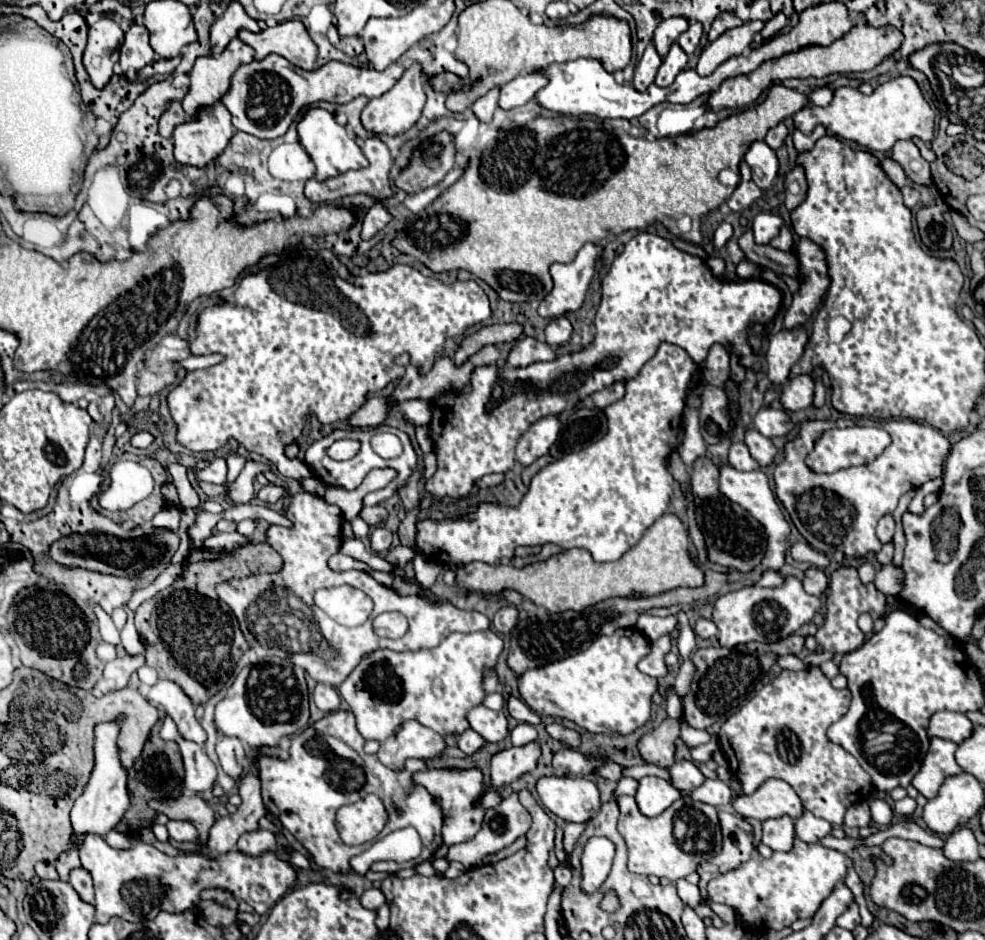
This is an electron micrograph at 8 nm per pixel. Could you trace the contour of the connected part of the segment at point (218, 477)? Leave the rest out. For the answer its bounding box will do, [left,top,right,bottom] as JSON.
[197,459,227,485]

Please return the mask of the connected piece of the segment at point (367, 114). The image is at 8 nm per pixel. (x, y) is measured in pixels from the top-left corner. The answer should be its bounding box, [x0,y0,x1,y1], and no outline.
[361,63,425,135]

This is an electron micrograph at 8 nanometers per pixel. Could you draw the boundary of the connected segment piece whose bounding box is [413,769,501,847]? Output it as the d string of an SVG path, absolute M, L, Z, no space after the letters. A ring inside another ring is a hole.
M429 769L429 771L421 771L421 773L415 773L415 783L421 783L423 787L427 787L427 791L431 795L437 797L441 809L443 809L443 841L447 847L455 845L455 843L463 843L463 841L469 841L471 837L475 837L475 833L479 831L481 827L481 821L483 821L483 815L489 807L495 807L501 797L495 793L495 791L485 791L485 785L483 785L483 775L479 769L469 769L469 771L451 771L451 769L443 769L443 771L435 771L435 769ZM481 799L481 805L475 807L475 801Z

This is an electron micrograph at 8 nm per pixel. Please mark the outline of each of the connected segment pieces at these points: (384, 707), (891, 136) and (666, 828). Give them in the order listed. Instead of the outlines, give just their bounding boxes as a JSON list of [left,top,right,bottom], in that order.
[[339,629,503,743],[793,77,935,151],[617,797,721,881]]

